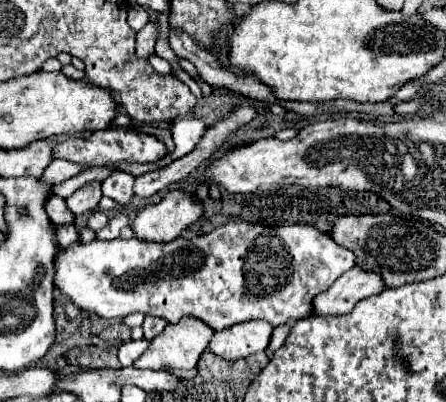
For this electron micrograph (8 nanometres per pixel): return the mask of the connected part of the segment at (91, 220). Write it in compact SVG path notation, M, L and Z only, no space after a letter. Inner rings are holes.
M92 211L90 213L90 217L88 217L88 227L92 229L92 231L98 231L98 229L102 229L104 225L108 223L108 217L102 213L102 211Z

